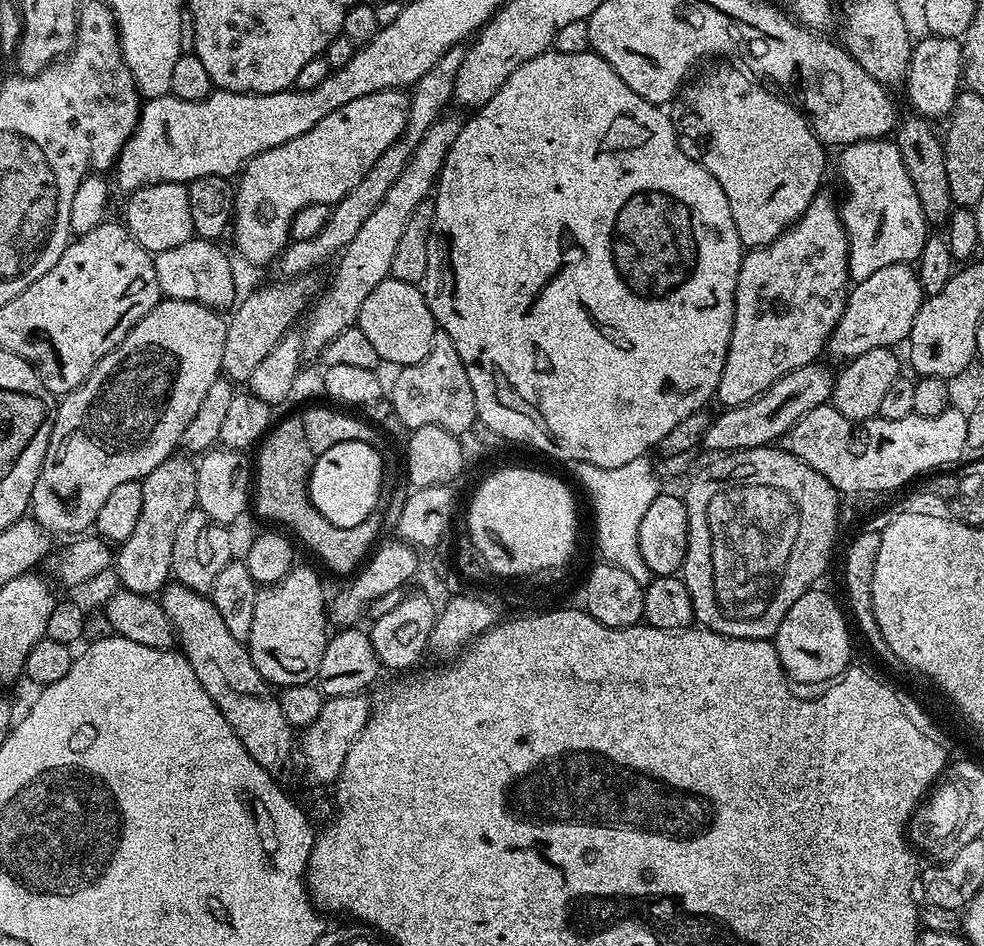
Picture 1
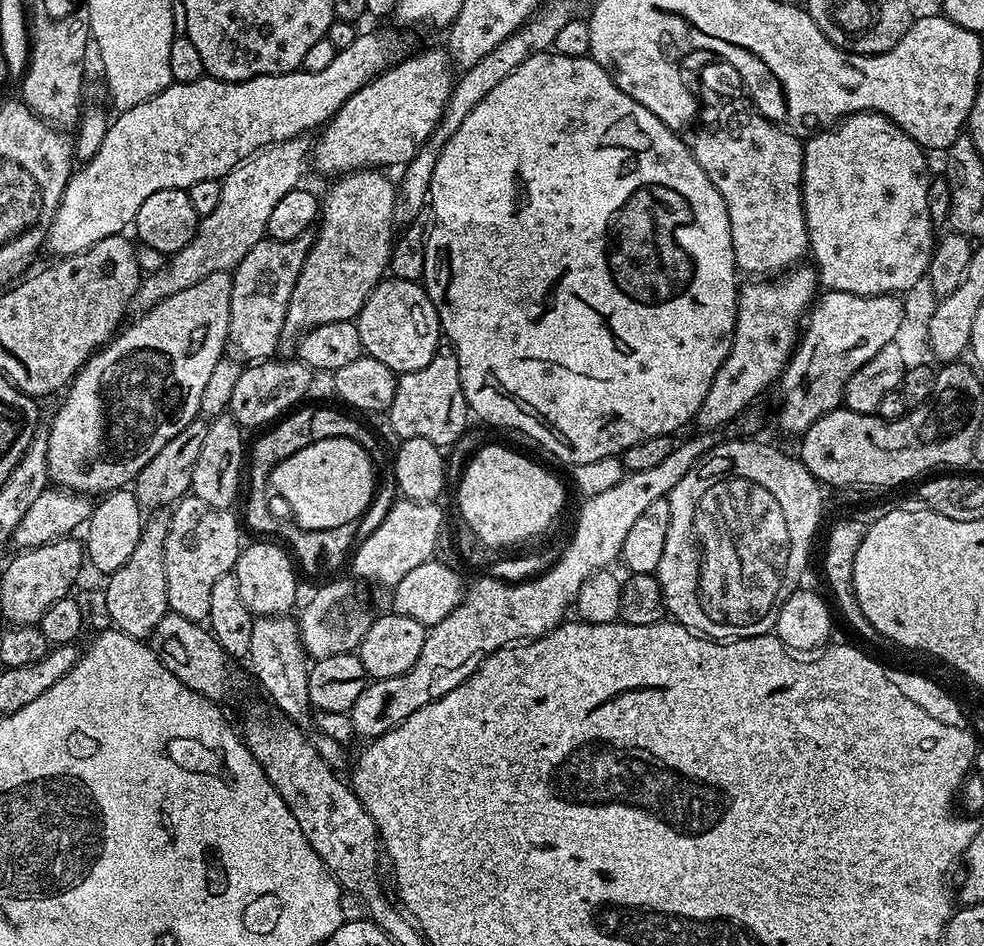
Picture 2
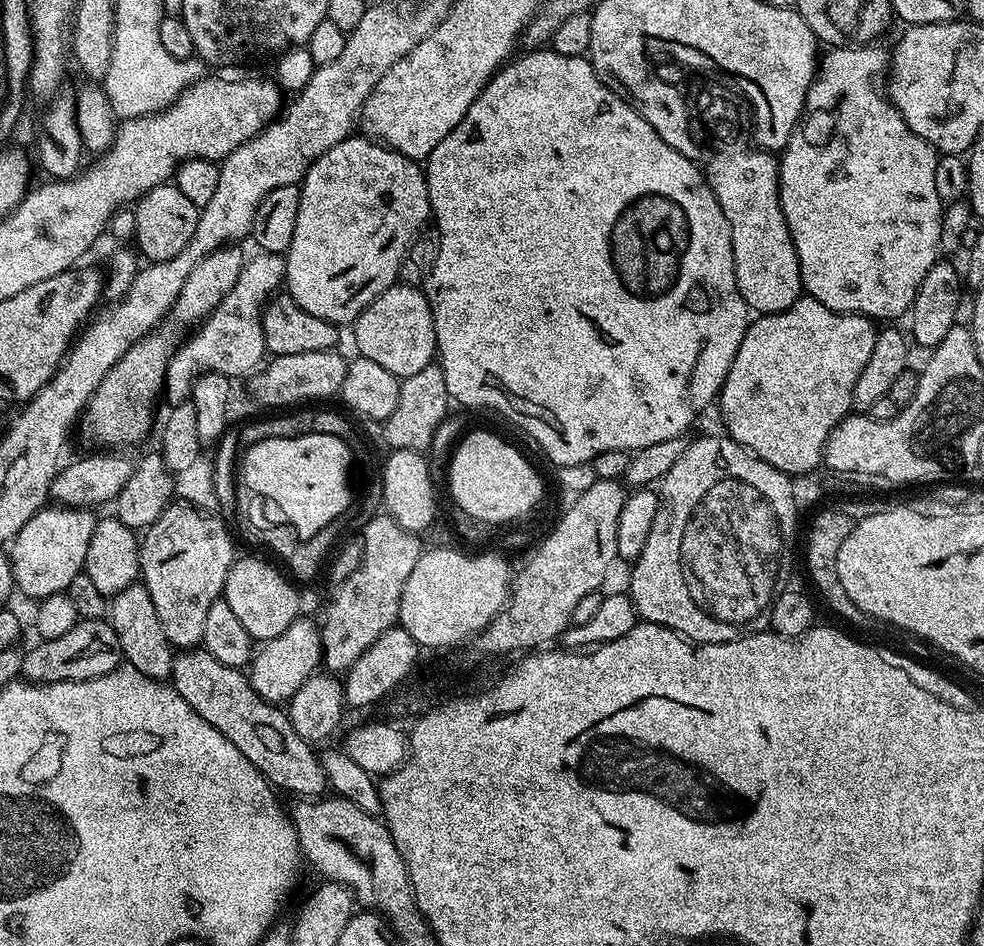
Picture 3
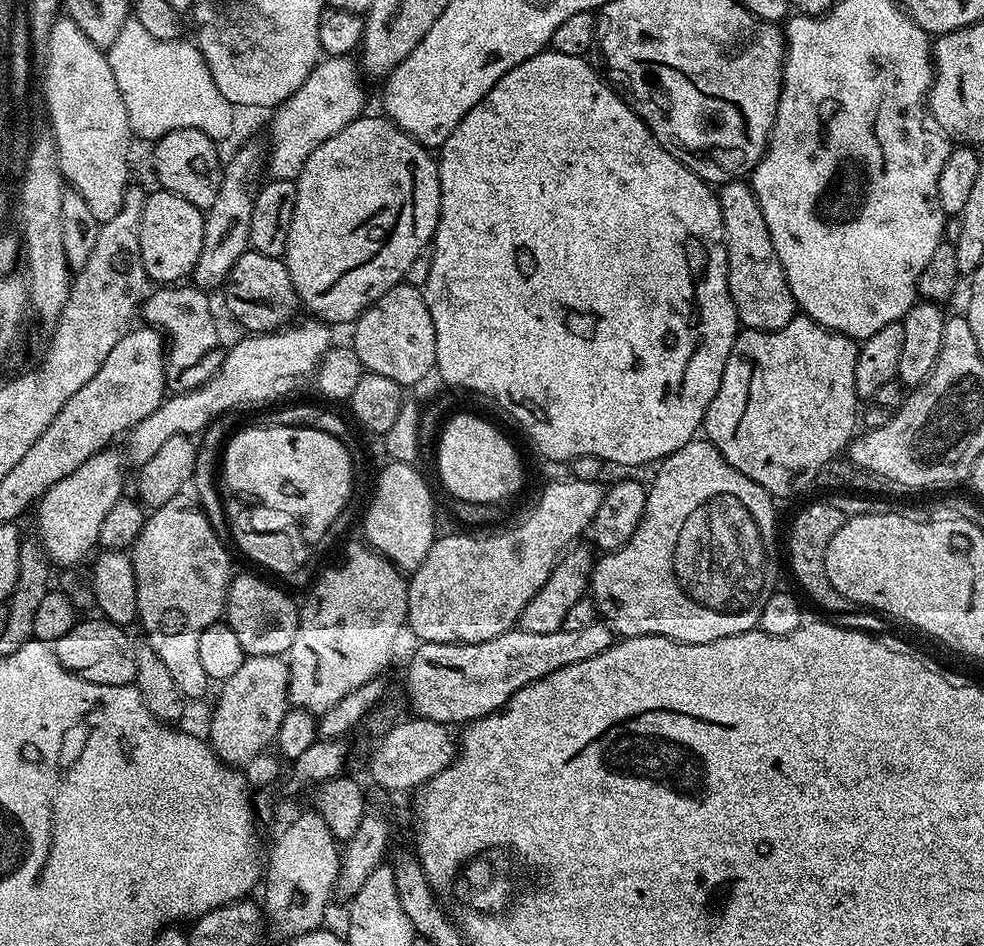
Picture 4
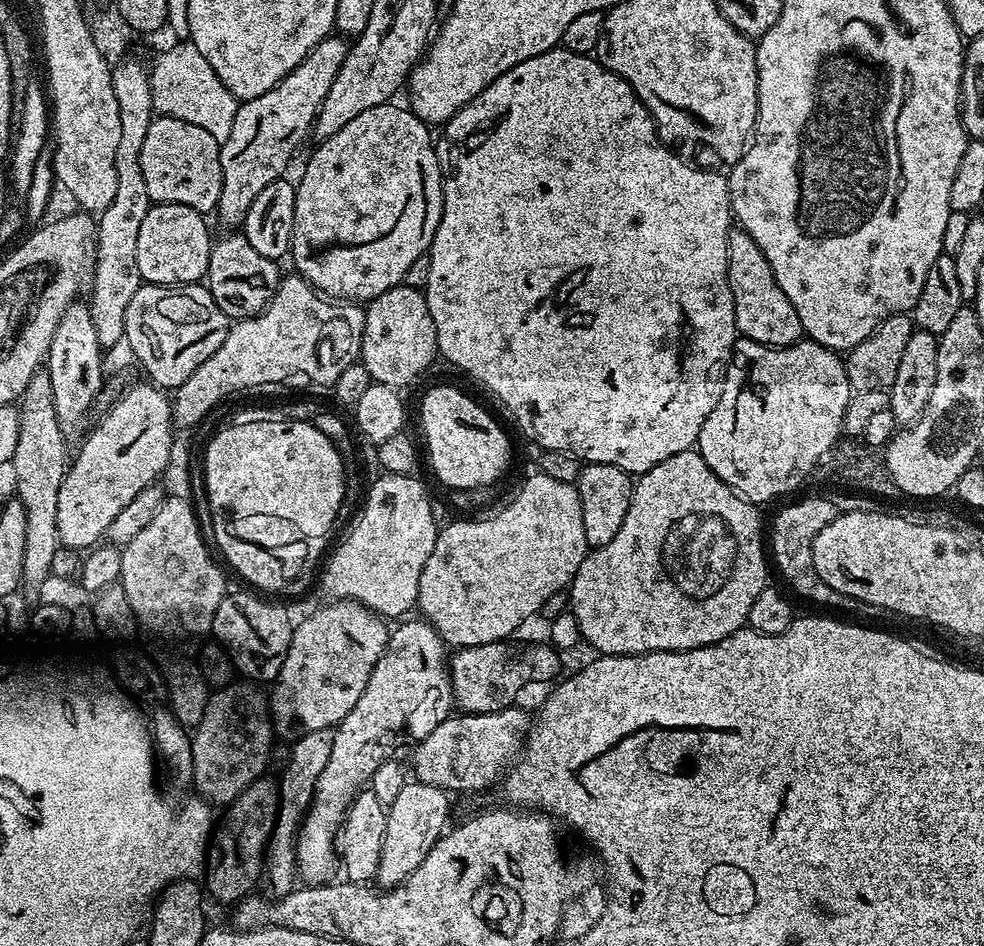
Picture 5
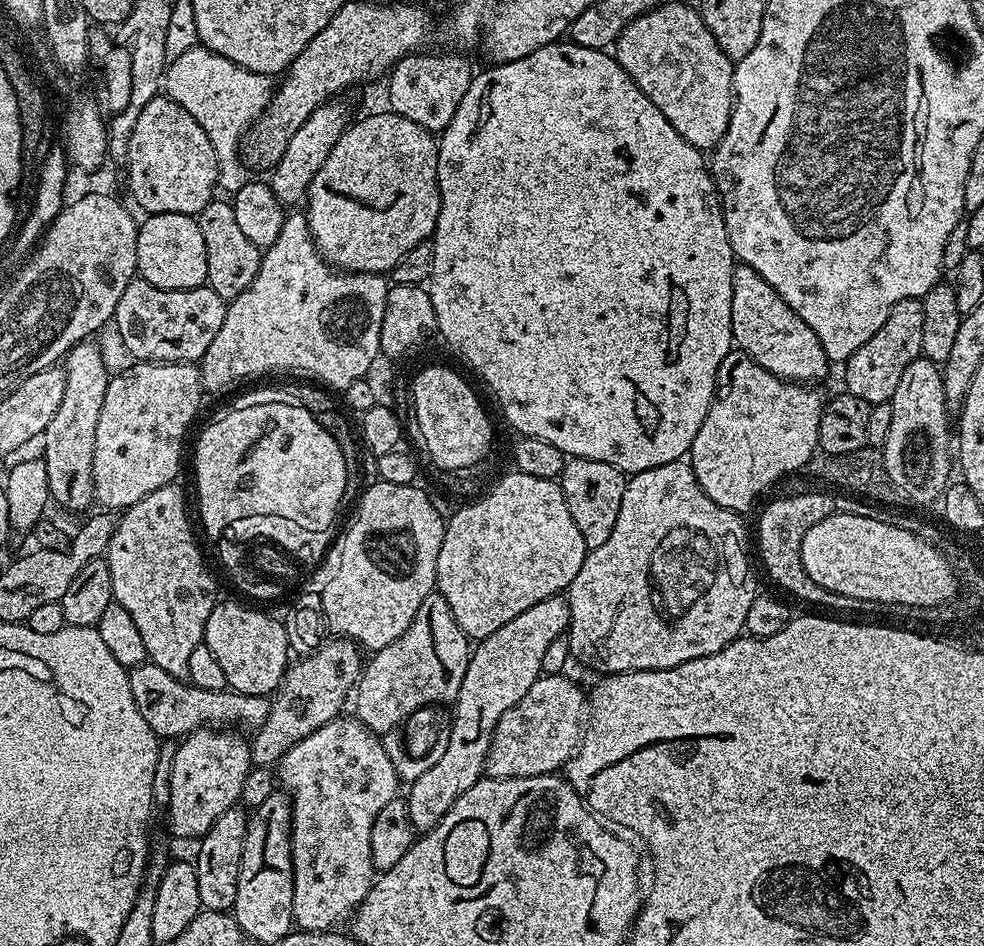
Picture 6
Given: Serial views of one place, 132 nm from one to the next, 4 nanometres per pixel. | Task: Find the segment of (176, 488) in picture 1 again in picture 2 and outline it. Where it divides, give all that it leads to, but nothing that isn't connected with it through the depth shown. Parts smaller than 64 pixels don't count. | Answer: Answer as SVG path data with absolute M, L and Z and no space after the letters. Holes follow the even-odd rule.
M152 514L145 519L144 529L138 538L138 546L134 546L134 554L118 566L118 570L107 577L108 585L103 585L106 596L106 607L112 619L111 627L117 632L125 632L136 640L144 640L151 637L152 631L167 616L170 609L166 598L166 562L164 561L164 547L166 546L166 534L168 533L168 516L164 514Z

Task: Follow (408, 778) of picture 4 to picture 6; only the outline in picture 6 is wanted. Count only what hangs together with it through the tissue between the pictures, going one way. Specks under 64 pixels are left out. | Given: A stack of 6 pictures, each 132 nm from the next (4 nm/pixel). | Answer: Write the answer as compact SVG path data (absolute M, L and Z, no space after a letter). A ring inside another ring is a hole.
M544 674L502 718L492 735L485 773L491 778L526 778L556 774L576 755L582 743L586 692L568 674Z

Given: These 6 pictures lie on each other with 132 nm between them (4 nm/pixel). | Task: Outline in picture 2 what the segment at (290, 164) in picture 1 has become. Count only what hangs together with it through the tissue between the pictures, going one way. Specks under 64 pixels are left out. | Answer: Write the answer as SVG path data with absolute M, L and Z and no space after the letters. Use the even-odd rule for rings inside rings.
M443 47L406 56L362 86L362 90L352 95L323 125L321 136L314 140L310 152L311 163L314 168L316 164L322 175L336 178L362 168L388 170L391 164L403 166L409 164L428 141L452 93L454 65Z

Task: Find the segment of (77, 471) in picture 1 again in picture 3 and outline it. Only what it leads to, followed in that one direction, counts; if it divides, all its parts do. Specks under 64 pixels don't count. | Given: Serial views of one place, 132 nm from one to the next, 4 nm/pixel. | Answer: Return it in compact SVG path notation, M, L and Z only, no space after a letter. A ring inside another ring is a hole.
M236 246L217 248L194 270L190 270L190 278L186 278L186 286L182 286L182 294L174 302L172 311L155 330L142 337L102 378L98 390L88 399L88 404L78 421L78 432L90 443L96 444L100 450L116 450L120 444L136 444L148 436L152 423L156 420L156 403L162 400L164 379L168 373L168 363L176 349L182 343L184 328L191 329L199 325L201 320L208 319L213 310L230 294L234 282L238 282L238 274L242 274L245 253L240 253Z

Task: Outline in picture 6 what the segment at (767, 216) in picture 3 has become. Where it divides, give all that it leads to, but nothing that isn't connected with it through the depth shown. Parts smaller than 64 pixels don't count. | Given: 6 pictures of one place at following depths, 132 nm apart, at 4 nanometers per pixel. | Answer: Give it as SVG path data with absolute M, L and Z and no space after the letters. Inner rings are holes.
M737 263L732 270L732 338L735 347L745 352L762 370L770 370L770 374L782 380L793 382L816 382L828 372L830 361L826 350L822 350L822 342L818 342L818 334L782 302L782 298L750 266Z

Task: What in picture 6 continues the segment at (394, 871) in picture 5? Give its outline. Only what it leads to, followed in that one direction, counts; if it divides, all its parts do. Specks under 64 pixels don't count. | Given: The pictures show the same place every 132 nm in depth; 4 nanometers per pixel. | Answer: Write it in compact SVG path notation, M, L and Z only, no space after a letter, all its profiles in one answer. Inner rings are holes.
M563 595L551 596L530 606L530 610L522 610L518 618L506 622L506 626L494 630L494 634L471 649L466 674L451 709L453 712L450 712L452 729L446 751L434 766L430 766L430 770L426 770L426 774L422 774L422 778L411 781L409 788L412 789L406 795L413 829L421 833L431 830L447 814L450 806L454 806L456 799L466 794L466 790L485 775L484 763L488 761L498 718L513 708L526 690L540 679L546 646L550 646L554 638L567 633L569 618L567 599Z

